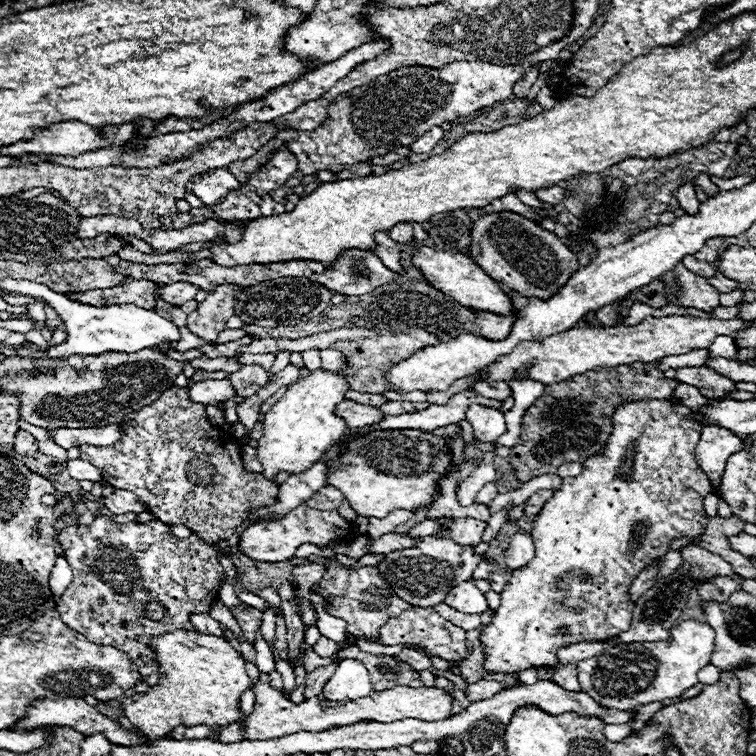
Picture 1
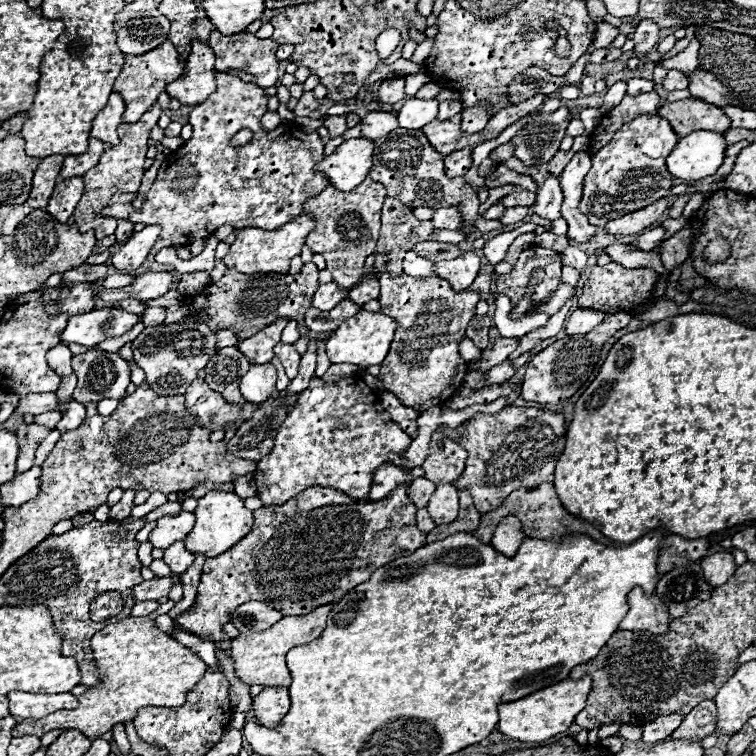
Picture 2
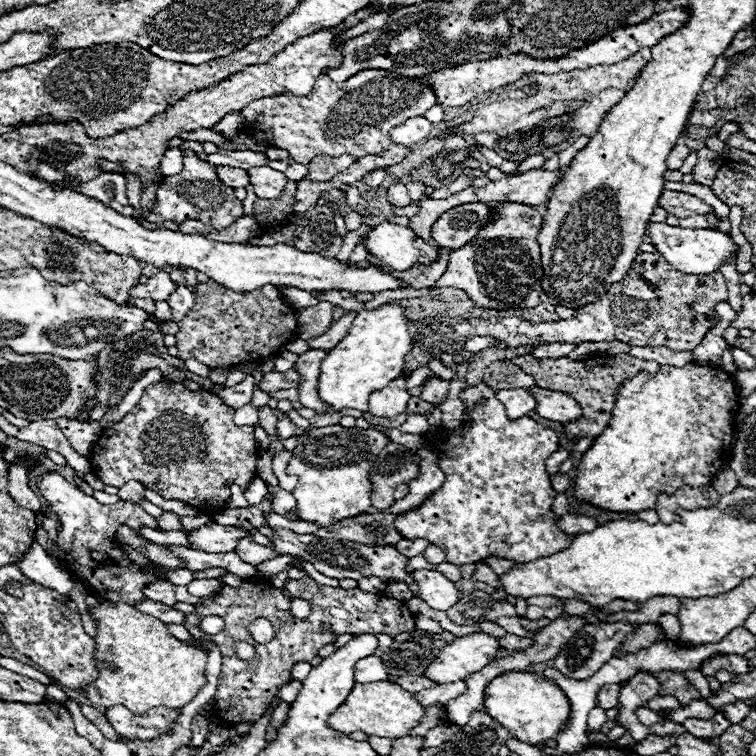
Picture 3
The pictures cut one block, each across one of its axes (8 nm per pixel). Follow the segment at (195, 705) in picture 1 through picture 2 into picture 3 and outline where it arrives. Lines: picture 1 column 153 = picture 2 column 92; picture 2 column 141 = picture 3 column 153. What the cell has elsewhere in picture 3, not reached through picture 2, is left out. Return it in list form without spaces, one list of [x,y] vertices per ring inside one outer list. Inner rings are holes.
[[[102,602],[92,614],[98,620],[96,660],[100,676],[88,686],[86,698],[98,706],[126,706],[132,714],[146,714],[152,708],[186,706],[206,684],[204,668],[208,652],[188,646],[172,636],[168,626],[154,616],[142,614],[122,602]]]

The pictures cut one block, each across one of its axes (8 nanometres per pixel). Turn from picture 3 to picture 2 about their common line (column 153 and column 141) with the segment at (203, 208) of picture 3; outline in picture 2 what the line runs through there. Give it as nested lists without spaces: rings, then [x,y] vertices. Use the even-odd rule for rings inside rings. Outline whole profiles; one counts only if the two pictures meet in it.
[[[226,72],[216,74],[216,84],[216,92],[192,110],[194,134],[158,168],[158,176],[146,194],[144,206],[131,210],[135,193],[124,193],[115,194],[110,200],[112,204],[104,210],[104,216],[118,220],[160,224],[164,230],[152,254],[168,246],[186,246],[192,240],[202,240],[220,226],[232,226],[234,230],[248,226],[274,230],[300,216],[302,202],[322,192],[328,184],[324,174],[314,170],[324,158],[324,144],[316,130],[306,134],[298,124],[284,122],[264,132],[260,120],[266,114],[266,90]],[[242,128],[250,128],[254,138],[238,150],[230,146],[230,138]]]

